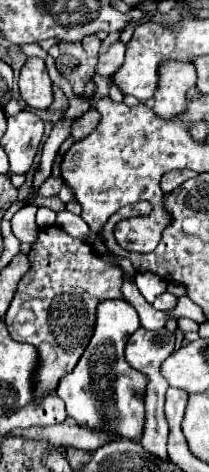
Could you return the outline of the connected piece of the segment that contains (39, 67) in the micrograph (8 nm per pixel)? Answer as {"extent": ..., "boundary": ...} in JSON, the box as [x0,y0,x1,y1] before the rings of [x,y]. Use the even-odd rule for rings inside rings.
{"extent":[18,57,54,111],"boundary":[[[28,57],[28,61],[24,63],[24,67],[20,71],[18,87],[20,87],[22,99],[26,101],[28,107],[44,111],[54,101],[52,81],[48,77],[44,61],[38,57]]]}

